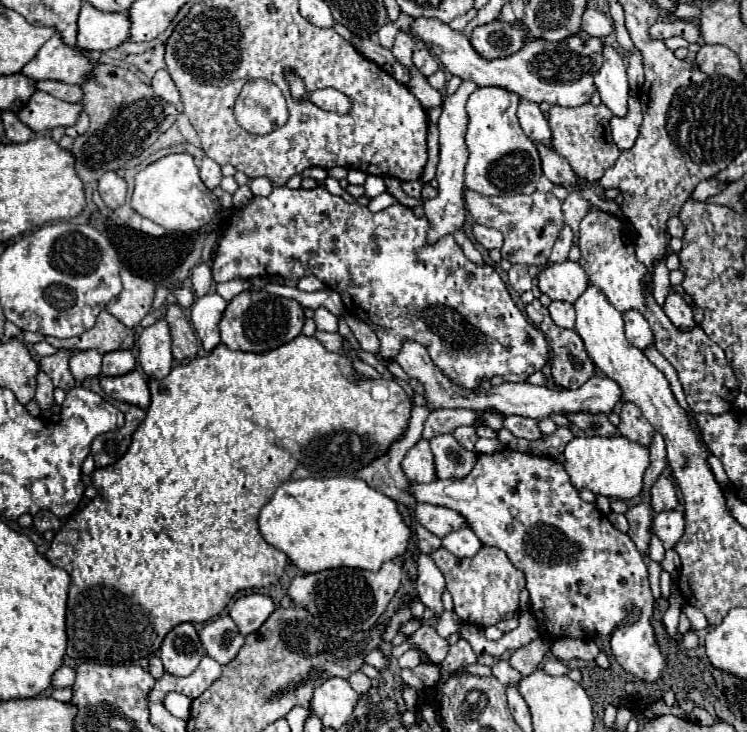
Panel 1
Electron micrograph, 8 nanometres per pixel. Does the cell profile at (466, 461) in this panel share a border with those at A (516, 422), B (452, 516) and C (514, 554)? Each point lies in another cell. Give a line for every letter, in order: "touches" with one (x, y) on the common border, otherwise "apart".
A: apart
B: apart
C: touches (464, 476)

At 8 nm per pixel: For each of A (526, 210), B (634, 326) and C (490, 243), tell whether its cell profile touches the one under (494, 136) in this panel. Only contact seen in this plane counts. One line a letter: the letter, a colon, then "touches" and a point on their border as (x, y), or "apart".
A: touches (498, 195)
B: apart
C: apart

